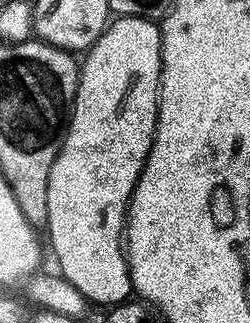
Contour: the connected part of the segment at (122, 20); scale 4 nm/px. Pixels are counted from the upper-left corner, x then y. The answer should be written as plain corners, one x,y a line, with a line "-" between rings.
118,16
111,19
100,38
85,53
80,64
78,74
78,89
74,99
74,109
70,111
70,119
66,130
66,137
62,143
60,154
56,154
56,162
52,162
52,174
48,174
48,218
46,219
45,231
50,231
50,248
58,259
57,271
62,279
72,282
80,294
84,294
87,301
105,306
113,306
123,303
126,295
131,295
132,285
130,283
130,267
126,265
126,254
124,251
124,233
126,231
126,209
130,207
130,199
134,193
136,182
146,165
148,154
152,150
154,133
151,129
154,124
154,89
158,75
158,54
162,51
162,29
155,21
145,20
139,16

